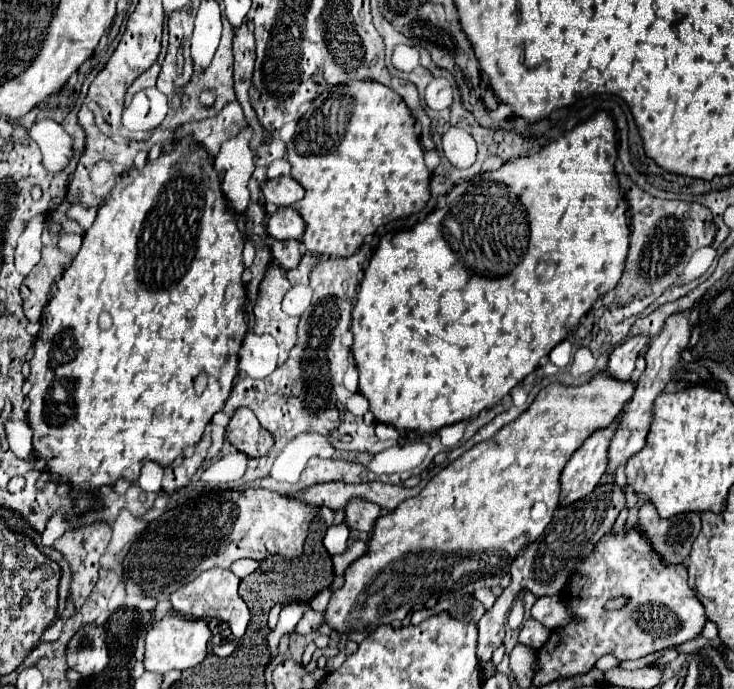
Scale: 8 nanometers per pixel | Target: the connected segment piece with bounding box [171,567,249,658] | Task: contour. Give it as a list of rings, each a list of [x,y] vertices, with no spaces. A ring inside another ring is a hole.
[[[209,569],[209,571],[203,571],[195,581],[179,587],[173,595],[171,595],[171,603],[173,603],[173,609],[179,613],[179,615],[185,615],[185,617],[191,617],[191,619],[221,619],[225,623],[231,625],[231,639],[230,641],[221,644],[213,645],[212,651],[219,657],[227,657],[231,654],[231,651],[235,649],[235,645],[239,643],[239,639],[243,637],[245,633],[245,627],[249,623],[249,609],[245,605],[245,601],[239,597],[237,593],[237,587],[239,587],[241,579],[235,577],[229,569]]]

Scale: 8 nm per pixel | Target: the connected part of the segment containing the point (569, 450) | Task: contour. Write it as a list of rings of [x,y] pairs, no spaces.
[[[605,371],[593,375],[589,383],[579,387],[563,383],[543,387],[519,419],[441,469],[417,497],[407,499],[401,507],[377,519],[369,541],[369,553],[347,569],[345,585],[333,593],[325,611],[325,623],[359,643],[379,625],[395,619],[401,621],[411,609],[425,607],[429,599],[441,599],[447,593],[463,589],[471,581],[505,573],[519,551],[533,543],[551,521],[559,501],[559,477],[565,463],[591,433],[609,427],[617,419],[625,403],[633,397],[633,391],[635,383],[619,381]]]

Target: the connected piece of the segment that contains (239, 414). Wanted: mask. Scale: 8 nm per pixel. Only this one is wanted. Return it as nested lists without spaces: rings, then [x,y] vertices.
[[[247,407],[235,411],[227,425],[225,437],[233,447],[247,453],[249,457],[263,457],[273,447],[271,433],[261,427],[255,413],[249,411]]]

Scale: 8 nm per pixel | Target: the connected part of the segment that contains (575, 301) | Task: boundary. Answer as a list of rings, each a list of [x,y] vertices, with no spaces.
[[[598,111],[595,117],[577,125],[557,141],[545,145],[539,153],[531,157],[519,157],[513,163],[505,163],[497,171],[479,173],[473,179],[459,183],[453,187],[453,191],[447,193],[447,205],[443,209],[429,213],[425,221],[417,223],[413,229],[389,233],[379,241],[379,247],[369,261],[367,275],[361,281],[357,303],[351,315],[351,331],[355,337],[351,353],[359,371],[357,391],[369,399],[369,411],[373,413],[375,423],[393,425],[397,431],[417,431],[419,435],[431,435],[441,427],[477,417],[481,411],[497,405],[515,385],[533,373],[549,355],[549,351],[567,339],[567,335],[579,325],[581,317],[593,307],[593,303],[617,285],[629,249],[629,221],[627,203],[619,193],[615,159],[615,123],[608,113]]]

